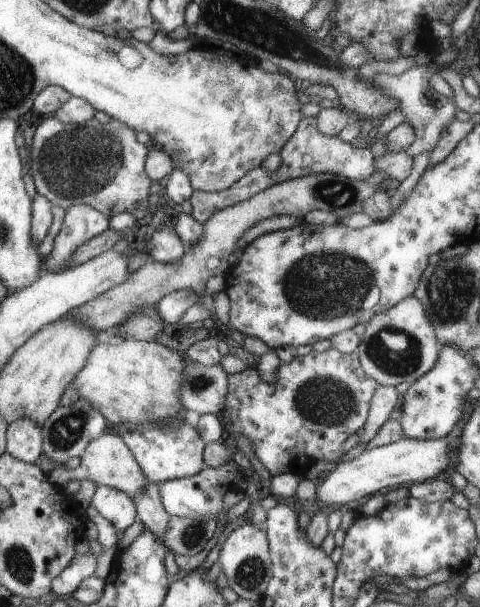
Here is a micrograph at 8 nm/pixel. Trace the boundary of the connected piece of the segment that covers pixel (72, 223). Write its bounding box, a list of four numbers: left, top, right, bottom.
[43,204,109,271]

